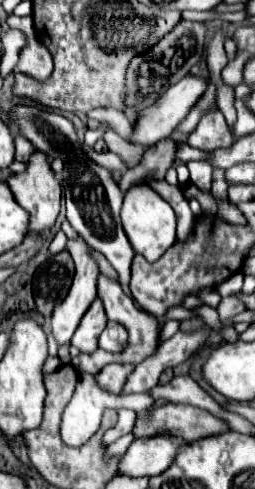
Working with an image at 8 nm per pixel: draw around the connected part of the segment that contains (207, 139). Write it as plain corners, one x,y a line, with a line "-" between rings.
213,108
201,116
201,120
199,120
197,128
191,132
187,144
193,148
207,150
207,152
231,146
231,132
229,132
219,108

